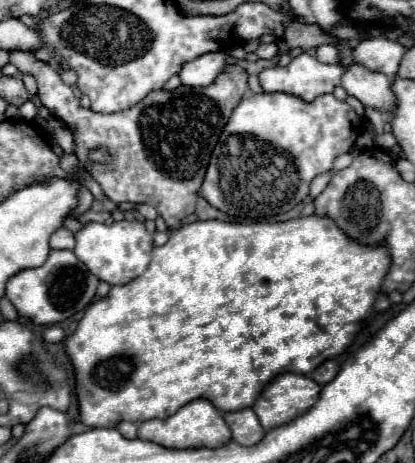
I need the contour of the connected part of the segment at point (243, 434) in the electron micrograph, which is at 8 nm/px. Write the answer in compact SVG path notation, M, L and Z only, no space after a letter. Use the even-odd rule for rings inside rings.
M252 409L224 413L224 421L232 431L232 439L240 445L254 445L260 437L264 437L264 429Z

